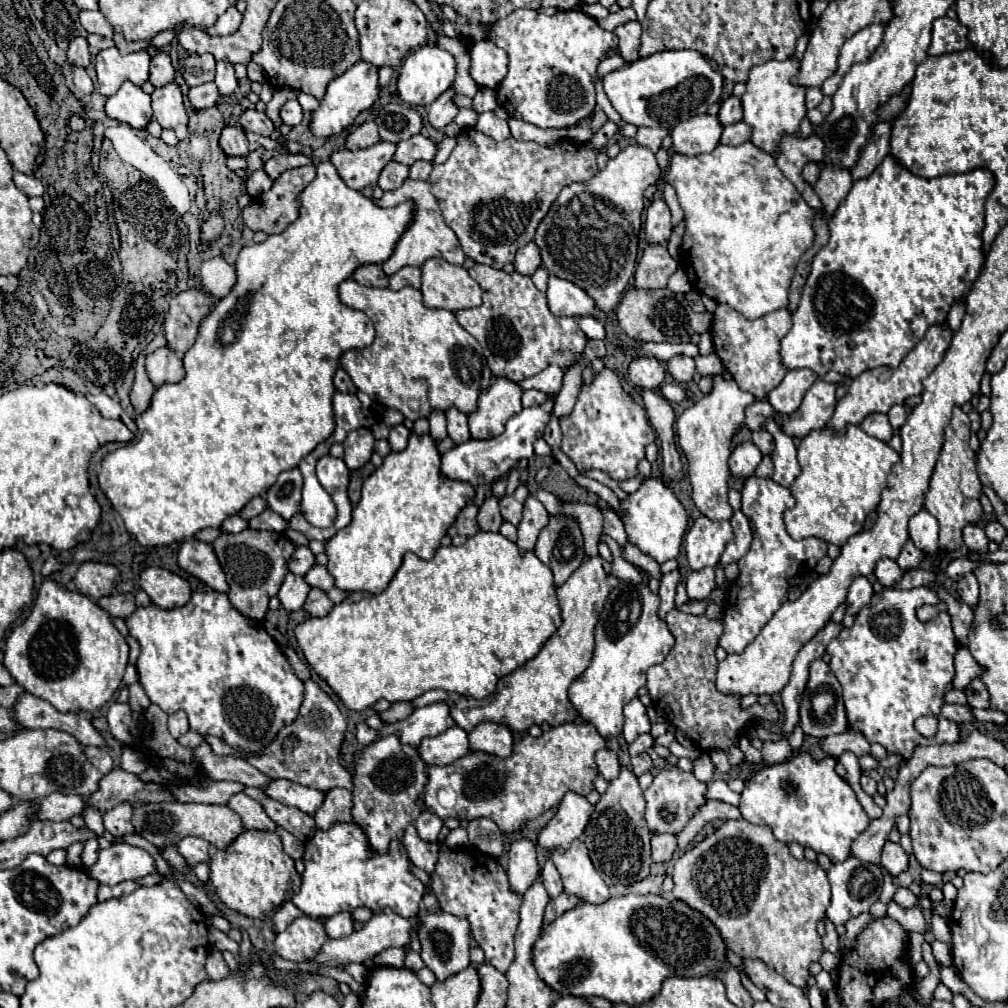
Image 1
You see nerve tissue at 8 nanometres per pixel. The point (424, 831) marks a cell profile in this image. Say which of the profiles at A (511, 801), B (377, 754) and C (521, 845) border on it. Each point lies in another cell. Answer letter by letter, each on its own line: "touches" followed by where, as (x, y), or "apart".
A: touches (434, 813)
B: touches (418, 815)
C: apart

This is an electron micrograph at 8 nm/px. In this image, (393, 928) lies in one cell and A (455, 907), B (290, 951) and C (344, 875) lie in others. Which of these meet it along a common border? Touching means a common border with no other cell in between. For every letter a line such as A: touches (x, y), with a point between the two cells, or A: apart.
A: apart
B: touches (321, 948)
C: touches (395, 912)

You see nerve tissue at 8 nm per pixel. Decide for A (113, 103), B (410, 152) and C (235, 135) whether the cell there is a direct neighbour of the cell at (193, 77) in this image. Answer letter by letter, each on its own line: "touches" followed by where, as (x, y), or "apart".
A: apart
B: apart
C: apart

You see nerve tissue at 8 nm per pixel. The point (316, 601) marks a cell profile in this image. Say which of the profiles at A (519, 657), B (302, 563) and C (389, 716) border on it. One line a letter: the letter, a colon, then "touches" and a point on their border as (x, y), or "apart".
A: touches (321, 616)
B: apart
C: apart

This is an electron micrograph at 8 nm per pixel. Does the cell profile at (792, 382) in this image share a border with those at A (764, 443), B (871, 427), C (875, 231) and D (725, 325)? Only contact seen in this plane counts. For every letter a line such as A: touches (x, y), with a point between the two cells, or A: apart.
A: apart
B: apart
C: touches (805, 368)
D: touches (778, 383)

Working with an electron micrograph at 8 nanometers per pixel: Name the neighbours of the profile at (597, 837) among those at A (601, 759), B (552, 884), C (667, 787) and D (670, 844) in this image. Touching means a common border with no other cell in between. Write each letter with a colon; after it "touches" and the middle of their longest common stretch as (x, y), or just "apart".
A: touches (617, 776)
B: apart
C: touches (644, 813)
D: touches (650, 850)

